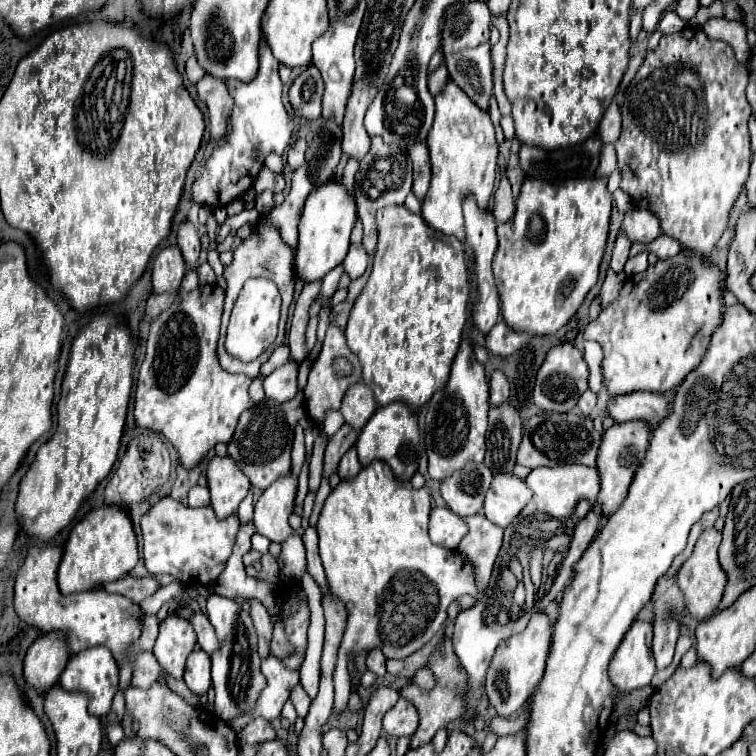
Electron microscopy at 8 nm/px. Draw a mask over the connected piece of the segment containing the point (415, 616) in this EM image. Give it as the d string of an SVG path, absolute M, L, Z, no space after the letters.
M374 460L370 466L362 468L354 480L340 482L338 488L326 498L318 520L320 536L320 556L328 576L330 594L346 606L346 630L338 648L336 668L334 668L334 710L342 712L348 704L352 692L348 674L348 654L356 656L360 650L380 648L386 658L404 660L406 656L420 650L444 624L448 616L448 606L454 598L464 594L480 596L474 580L474 570L470 560L459 551L446 550L436 546L428 538L428 510L430 494L426 488L412 488L408 482L398 480L386 462Z

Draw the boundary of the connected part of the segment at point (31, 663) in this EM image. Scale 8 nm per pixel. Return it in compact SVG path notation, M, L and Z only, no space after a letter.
M60 632L40 636L26 652L24 678L40 694L54 686L70 658L64 636Z

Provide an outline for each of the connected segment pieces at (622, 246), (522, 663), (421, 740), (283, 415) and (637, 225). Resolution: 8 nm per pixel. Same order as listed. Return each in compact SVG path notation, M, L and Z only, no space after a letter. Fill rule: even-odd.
M620 234L616 238L616 244L614 244L614 250L612 250L612 260L610 260L610 266L612 266L614 272L622 272L626 260L628 260L630 246L632 246L632 242L624 234Z
M538 612L530 618L528 626L522 630L522 634L514 634L508 640L504 640L494 656L494 662L490 666L488 672L488 680L486 680L486 694L490 704L498 710L498 714L502 716L510 716L514 712L518 712L522 706L526 706L526 702L530 700L534 688L538 686L542 674L544 674L544 666L546 666L546 658L548 658L548 650L550 650L550 636L552 636L552 624L548 622L548 616ZM500 674L506 674L506 690L504 694L500 694L496 682L500 678Z
M444 638L436 650L428 656L428 662L426 662L426 668L432 670L434 678L436 678L436 686L432 690L422 690L418 688L414 682L408 682L400 694L404 698L412 700L416 706L418 706L418 714L420 714L420 726L418 726L416 732L412 734L410 738L410 748L418 748L426 742L432 740L432 736L436 734L436 730L440 728L446 728L452 720L460 718L462 712L464 712L464 700L462 700L462 688L466 688L466 676L462 676L462 670L458 668L456 664L456 656L454 656L454 650L452 650L452 640L450 638Z
M298 392L290 404L278 404L274 400L262 400L260 404L252 404L240 416L236 432L228 444L228 456L244 470L252 486L260 490L266 490L274 480L290 472L294 428L298 420L306 414L306 400L302 392Z
M632 208L626 212L622 230L632 242L640 242L640 244L650 244L662 234L658 218L650 210L642 210L642 208Z

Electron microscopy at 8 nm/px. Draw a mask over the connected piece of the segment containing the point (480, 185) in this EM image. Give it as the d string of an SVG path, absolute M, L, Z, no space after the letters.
M448 82L442 94L436 98L436 118L428 134L430 162L432 162L432 180L422 200L422 218L428 226L442 234L458 236L466 246L464 214L462 202L466 196L474 196L480 210L488 210L494 192L496 180L496 156L498 144L494 138L494 124L486 110L478 110L474 102L466 96L464 90L458 90L454 82Z

